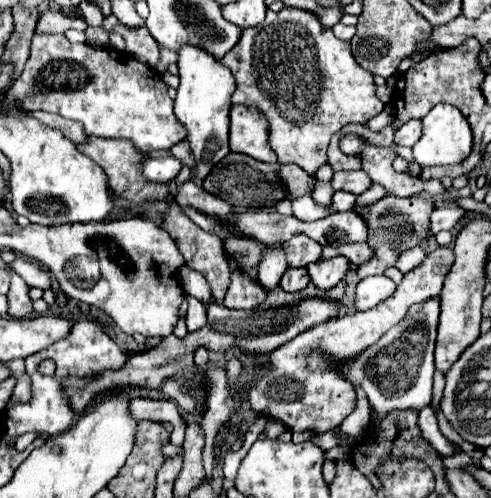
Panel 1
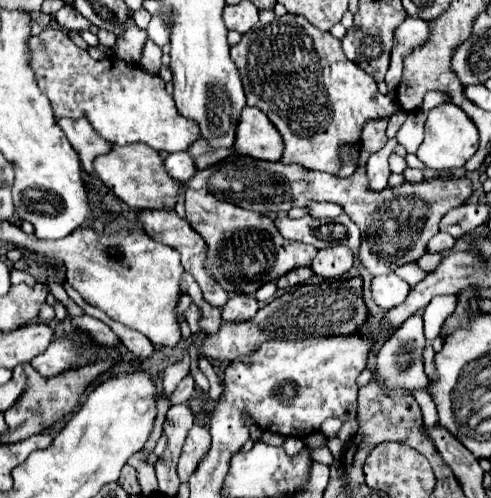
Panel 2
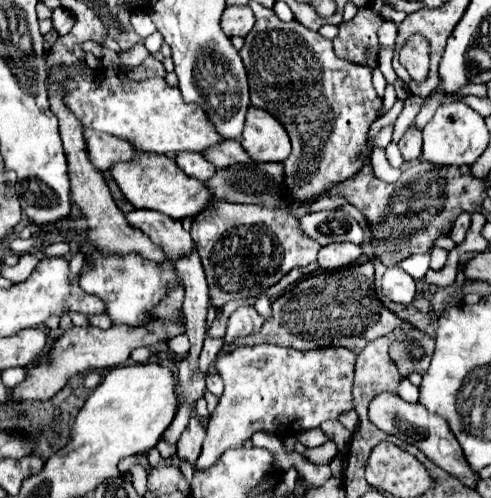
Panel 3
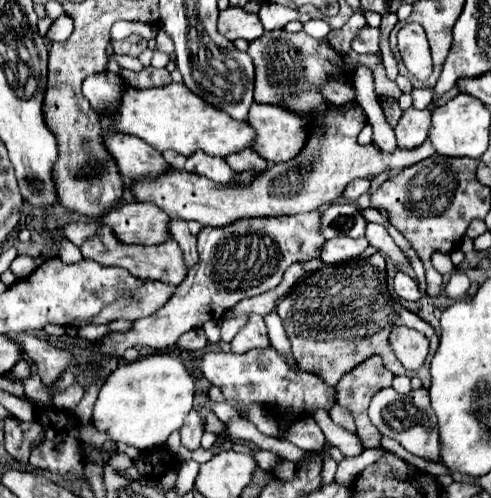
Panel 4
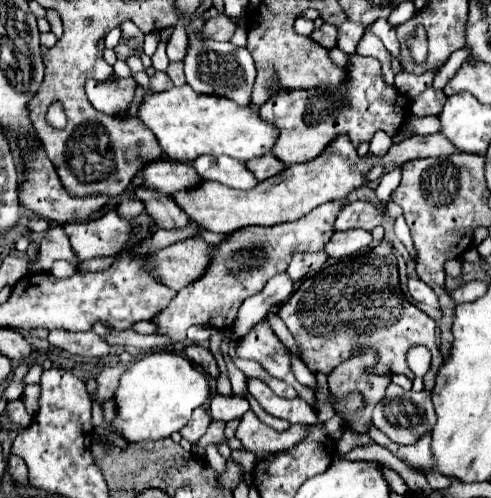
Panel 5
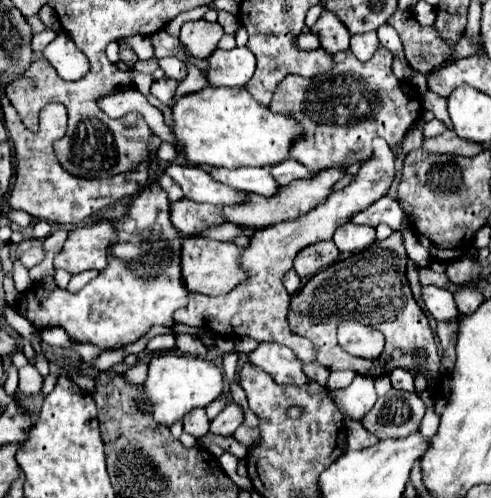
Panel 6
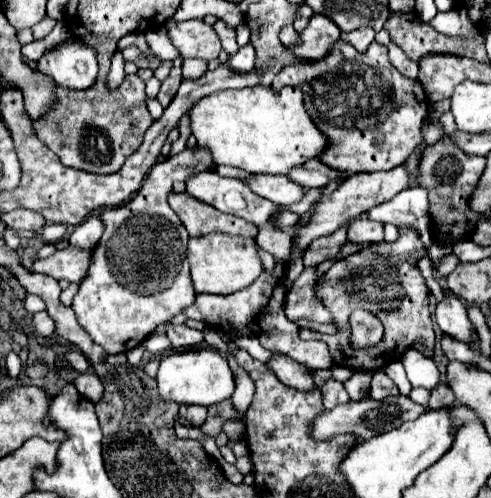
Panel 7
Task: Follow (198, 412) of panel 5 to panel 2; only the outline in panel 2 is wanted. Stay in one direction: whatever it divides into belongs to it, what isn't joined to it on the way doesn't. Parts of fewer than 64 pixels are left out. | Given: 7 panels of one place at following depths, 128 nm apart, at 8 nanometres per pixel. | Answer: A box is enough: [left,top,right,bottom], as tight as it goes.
[178,424,210,482]

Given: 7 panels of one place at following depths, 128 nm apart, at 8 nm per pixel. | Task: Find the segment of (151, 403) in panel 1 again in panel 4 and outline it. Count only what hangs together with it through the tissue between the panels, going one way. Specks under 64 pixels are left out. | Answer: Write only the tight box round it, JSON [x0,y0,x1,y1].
[218,316,248,344]

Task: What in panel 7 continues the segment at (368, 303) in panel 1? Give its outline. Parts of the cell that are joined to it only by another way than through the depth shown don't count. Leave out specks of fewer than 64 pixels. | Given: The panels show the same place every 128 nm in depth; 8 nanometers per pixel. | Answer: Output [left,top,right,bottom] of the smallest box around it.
[434,296,474,342]

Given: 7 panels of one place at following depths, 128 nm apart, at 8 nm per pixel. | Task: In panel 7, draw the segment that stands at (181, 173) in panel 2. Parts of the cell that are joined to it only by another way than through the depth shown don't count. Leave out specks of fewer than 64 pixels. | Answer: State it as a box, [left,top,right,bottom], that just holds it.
[244,174,304,204]

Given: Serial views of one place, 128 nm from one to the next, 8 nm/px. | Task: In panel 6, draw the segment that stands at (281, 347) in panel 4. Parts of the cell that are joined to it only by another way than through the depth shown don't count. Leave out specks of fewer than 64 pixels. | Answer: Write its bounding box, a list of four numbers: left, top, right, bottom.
[324,376,378,422]

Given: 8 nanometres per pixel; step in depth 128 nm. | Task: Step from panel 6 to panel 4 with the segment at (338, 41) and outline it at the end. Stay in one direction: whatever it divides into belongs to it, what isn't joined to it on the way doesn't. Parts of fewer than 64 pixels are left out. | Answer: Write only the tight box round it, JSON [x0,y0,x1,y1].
[352,26,380,54]

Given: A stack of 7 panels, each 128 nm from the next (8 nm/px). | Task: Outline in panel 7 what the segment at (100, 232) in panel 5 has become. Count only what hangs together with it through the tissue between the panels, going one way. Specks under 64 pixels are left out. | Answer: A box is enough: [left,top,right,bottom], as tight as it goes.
[32,244,94,282]

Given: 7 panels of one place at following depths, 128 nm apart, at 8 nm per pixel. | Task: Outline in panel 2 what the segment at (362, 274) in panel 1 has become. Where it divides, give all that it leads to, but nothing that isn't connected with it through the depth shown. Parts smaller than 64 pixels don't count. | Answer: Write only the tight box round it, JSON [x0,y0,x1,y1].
[188,150,472,276]

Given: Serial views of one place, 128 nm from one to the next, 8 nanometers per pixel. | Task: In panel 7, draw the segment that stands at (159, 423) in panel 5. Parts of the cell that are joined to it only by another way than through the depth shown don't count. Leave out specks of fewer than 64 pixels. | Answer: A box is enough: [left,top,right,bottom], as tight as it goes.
[156,348,234,406]

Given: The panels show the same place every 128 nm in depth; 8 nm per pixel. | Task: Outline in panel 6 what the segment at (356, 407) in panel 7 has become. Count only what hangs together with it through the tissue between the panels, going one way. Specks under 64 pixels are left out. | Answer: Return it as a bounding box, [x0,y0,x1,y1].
[362,390,426,440]

